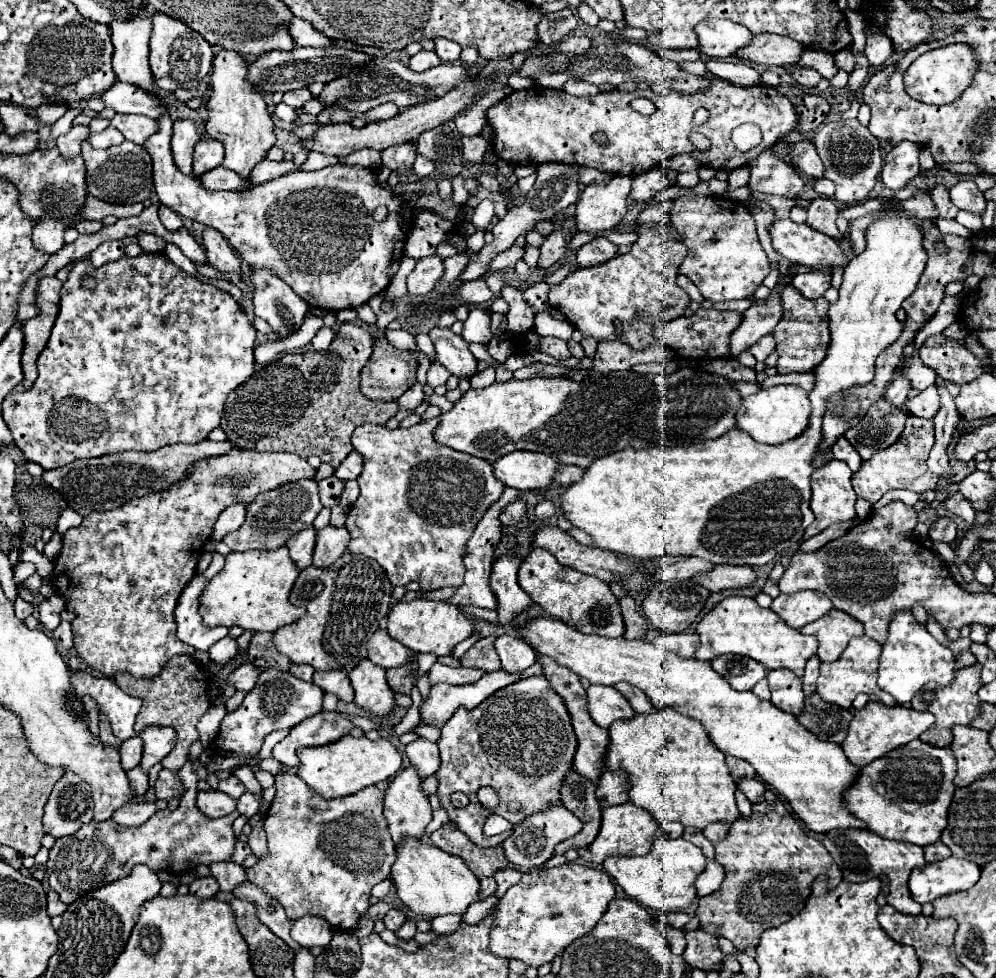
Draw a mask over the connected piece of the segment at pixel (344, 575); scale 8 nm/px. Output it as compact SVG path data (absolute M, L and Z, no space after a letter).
M344 552L332 566L308 566L300 572L290 602L304 606L306 614L274 632L276 648L294 664L310 664L316 670L350 672L366 658L368 636L376 632L380 620L388 614L392 600L392 584L384 576L384 568L368 556Z

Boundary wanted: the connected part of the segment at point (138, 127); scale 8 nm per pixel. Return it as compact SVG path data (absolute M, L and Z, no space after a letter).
M116 114L110 124L120 130L126 140L132 140L136 144L144 144L144 140L156 132L156 120L148 116L136 116L136 114Z

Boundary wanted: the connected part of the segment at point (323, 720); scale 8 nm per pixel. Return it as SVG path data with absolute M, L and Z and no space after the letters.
M318 712L316 716L294 726L290 734L274 746L272 756L282 764L294 766L294 756L300 746L324 746L348 736L354 728L356 726L346 712Z

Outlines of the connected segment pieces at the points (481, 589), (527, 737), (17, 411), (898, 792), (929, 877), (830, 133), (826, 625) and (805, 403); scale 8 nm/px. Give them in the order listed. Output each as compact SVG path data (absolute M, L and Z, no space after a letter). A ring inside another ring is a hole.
M504 488L504 494L500 496L500 500L496 504L492 504L492 508L488 508L488 512L482 516L482 520L478 522L472 538L466 544L466 556L464 556L464 566L466 566L466 576L464 576L464 584L458 588L458 592L448 600L450 604L462 606L462 604L470 604L470 606L478 606L478 608L488 608L488 610L496 610L498 608L498 600L490 588L490 572L492 572L492 560L494 560L494 546L498 546L500 538L502 538L502 530L500 530L500 522L498 522L498 514L502 512L502 508L508 502L514 502L518 498L518 490L512 488Z
M544 676L522 678L502 690L494 692L474 710L458 708L452 718L442 726L440 746L440 770L438 776L438 796L442 808L448 810L450 820L482 848L496 846L506 840L508 832L498 836L484 836L482 826L492 810L484 808L476 792L482 786L492 786L498 792L500 804L494 810L498 816L506 818L512 826L520 824L528 814L544 810L548 804L560 802L560 784L572 766L576 752L576 736L570 724L568 710L560 696L550 688ZM454 792L464 792L470 798L466 808L456 808L450 802ZM510 802L520 802L520 810L508 810Z
M142 252L140 256L134 256L134 258L122 256L120 260L108 262L98 270L92 268L90 258L78 260L72 266L68 280L62 286L60 312L58 312L56 324L52 328L52 336L50 336L46 348L38 356L38 378L36 378L36 382L32 384L30 390L12 392L4 398L4 404L2 404L4 422L12 430L14 442L22 450L24 458L28 462L40 464L44 470L62 468L62 466L66 466L74 460L98 458L98 456L104 456L104 454L116 454L116 452L124 452L124 450L158 450L166 444L176 444L176 442L196 444L196 442L208 438L208 434L216 426L220 426L222 408L224 408L228 394L254 374L254 356L252 356L254 338L256 338L256 330L252 328L250 320L240 312L240 308L236 306L236 300L228 292L218 290L212 284L204 284L204 282L188 276L182 268L174 266L160 252L156 252L156 254ZM84 274L96 276L96 280L98 280L96 290L80 288L78 276L84 276Z
M912 740L864 766L844 790L844 808L880 838L926 846L940 840L946 828L948 808L956 790L954 776L956 758L950 748Z
M950 856L946 860L914 868L908 886L912 898L918 904L924 904L940 896L972 888L978 882L978 876L980 876L980 866L972 864L970 860L960 860Z
M856 118L832 122L826 126L820 126L818 132L812 138L824 166L826 166L826 178L830 178L836 184L834 198L842 204L854 204L864 200L870 190L876 186L876 178L882 168L882 148L878 138L874 138L868 132L868 126L862 126Z
M832 608L828 614L810 622L800 632L812 634L818 638L818 644L820 644L818 658L822 662L834 662L838 660L842 650L848 646L848 640L852 636L864 636L864 624L848 616L846 612Z
M774 386L768 390L758 390L752 396L742 398L740 412L736 412L736 426L748 434L752 434L754 440L766 442L766 444L780 444L790 438L796 438L804 428L808 426L810 416L810 400L808 394L798 386Z

